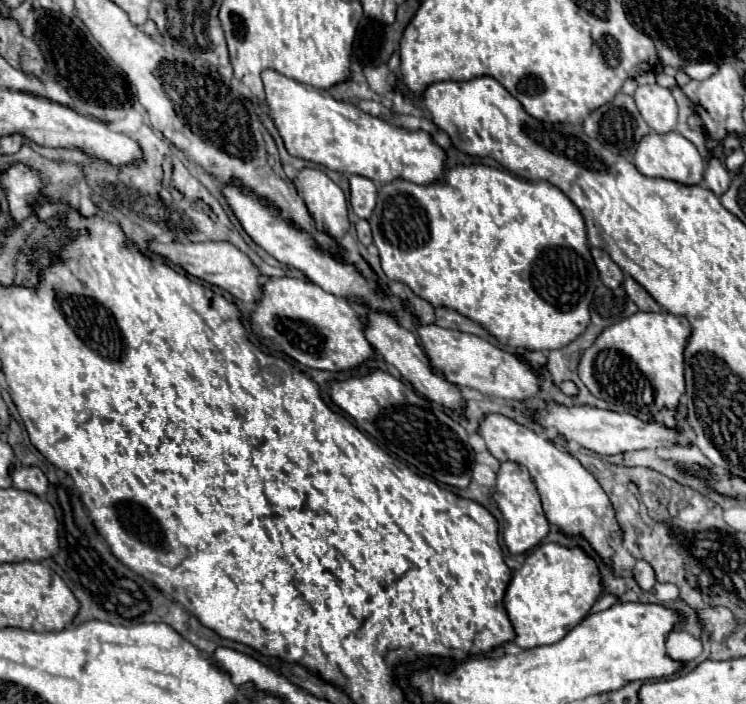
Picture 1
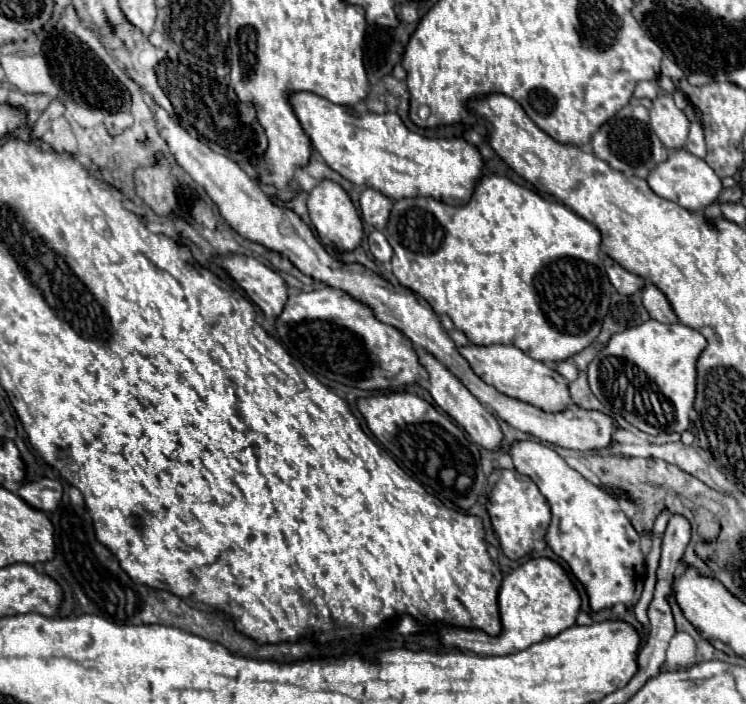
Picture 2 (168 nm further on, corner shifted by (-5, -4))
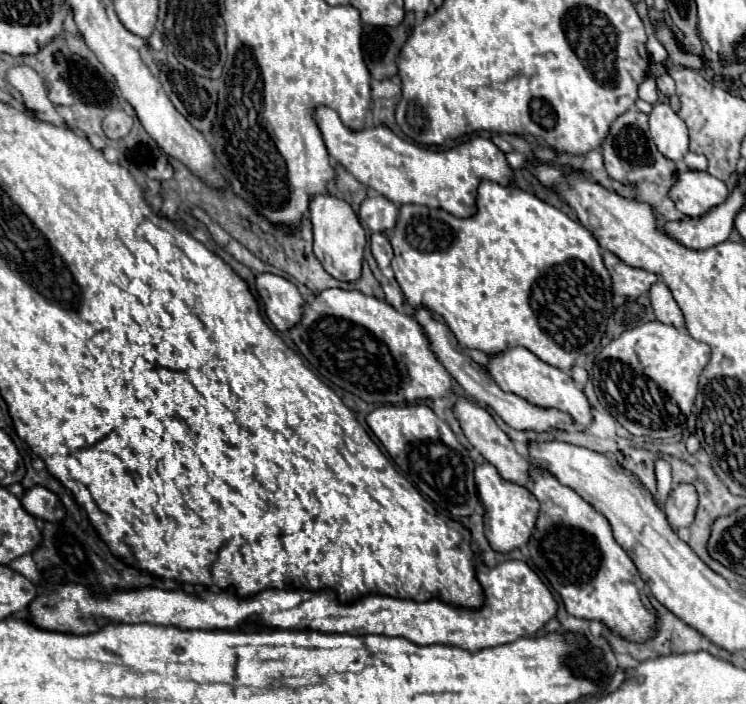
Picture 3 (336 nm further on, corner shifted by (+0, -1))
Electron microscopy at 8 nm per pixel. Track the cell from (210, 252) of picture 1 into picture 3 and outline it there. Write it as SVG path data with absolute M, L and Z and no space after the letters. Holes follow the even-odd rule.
M262 273L256 277L256 289L266 305L266 315L278 331L290 331L304 315L304 299L294 283L284 277Z

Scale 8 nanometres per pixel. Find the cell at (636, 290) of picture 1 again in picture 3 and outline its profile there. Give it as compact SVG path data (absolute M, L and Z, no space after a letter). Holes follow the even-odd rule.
M658 281L656 285L652 285L650 299L652 299L652 307L654 307L658 321L672 325L672 327L678 327L678 329L684 327L684 315L682 315L678 303L674 301L670 289L666 287L666 283Z

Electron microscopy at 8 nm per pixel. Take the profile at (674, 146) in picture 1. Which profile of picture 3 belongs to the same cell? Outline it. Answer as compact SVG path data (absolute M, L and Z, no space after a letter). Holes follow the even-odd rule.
M680 169L678 179L668 195L684 215L696 219L722 205L730 191L710 173L692 173L688 169Z

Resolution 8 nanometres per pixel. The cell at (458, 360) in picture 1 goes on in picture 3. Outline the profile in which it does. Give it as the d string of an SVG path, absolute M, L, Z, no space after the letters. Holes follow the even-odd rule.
M524 347L506 349L506 351L490 357L490 363L488 363L486 371L490 373L490 377L498 383L498 387L502 391L514 393L514 395L518 395L518 397L526 399L528 403L532 403L536 407L542 407L542 409L552 407L552 409L558 409L562 413L568 413L576 425L588 427L592 423L590 403L588 403L584 391L574 385L574 379L566 371L544 363L542 359L538 359L534 353L530 353Z

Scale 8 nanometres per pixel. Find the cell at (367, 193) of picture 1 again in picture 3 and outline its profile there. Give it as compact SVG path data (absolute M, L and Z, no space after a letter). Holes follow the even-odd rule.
M368 197L362 203L358 217L372 233L390 233L398 219L398 207L384 197Z

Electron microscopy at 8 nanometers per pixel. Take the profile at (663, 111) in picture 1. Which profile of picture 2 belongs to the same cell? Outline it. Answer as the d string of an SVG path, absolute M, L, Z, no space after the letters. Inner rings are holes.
M659 94L653 100L649 116L651 116L651 128L655 130L659 140L667 146L667 150L683 148L689 134L689 120L675 106L671 96Z

